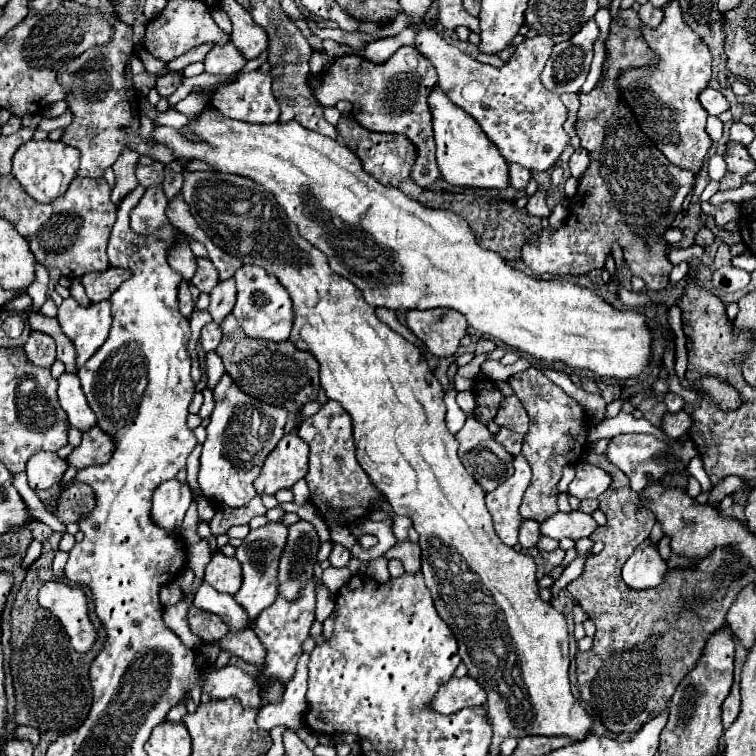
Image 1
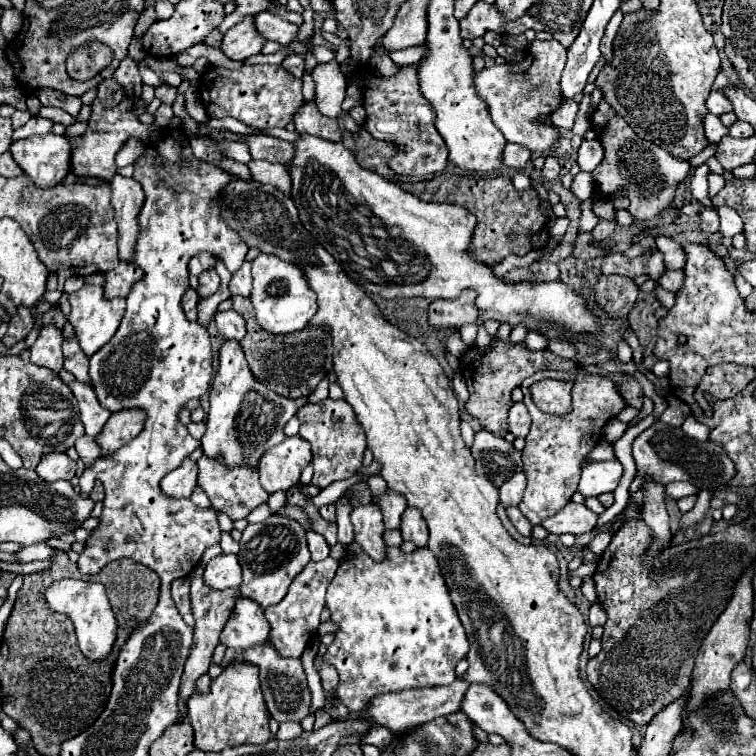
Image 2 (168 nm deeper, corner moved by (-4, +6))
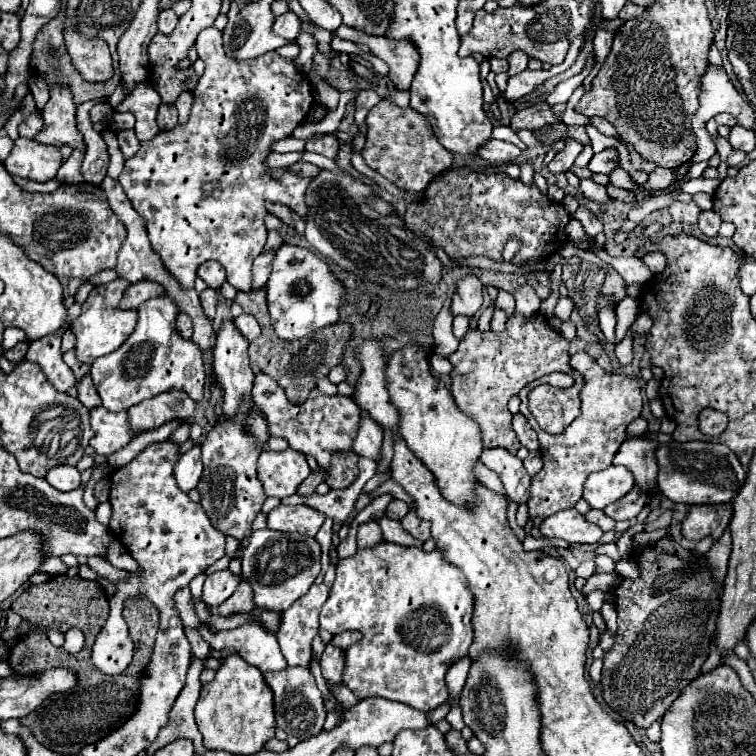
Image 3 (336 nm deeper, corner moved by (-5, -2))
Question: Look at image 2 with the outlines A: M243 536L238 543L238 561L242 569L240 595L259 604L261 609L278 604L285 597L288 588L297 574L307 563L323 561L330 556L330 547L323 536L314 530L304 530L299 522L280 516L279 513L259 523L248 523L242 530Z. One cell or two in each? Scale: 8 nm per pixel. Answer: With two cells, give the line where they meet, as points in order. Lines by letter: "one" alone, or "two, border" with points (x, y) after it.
A: two, border (306, 531), (305, 540), (311, 561)

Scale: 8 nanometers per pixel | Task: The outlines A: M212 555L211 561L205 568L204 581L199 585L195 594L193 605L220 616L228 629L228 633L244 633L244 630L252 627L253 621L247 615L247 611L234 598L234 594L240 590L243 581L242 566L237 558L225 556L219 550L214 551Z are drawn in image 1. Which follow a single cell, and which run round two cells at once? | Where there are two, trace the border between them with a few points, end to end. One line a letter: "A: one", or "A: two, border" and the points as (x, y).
A: two, border (203, 581), (209, 583), (219, 592), (231, 593), (233, 595)

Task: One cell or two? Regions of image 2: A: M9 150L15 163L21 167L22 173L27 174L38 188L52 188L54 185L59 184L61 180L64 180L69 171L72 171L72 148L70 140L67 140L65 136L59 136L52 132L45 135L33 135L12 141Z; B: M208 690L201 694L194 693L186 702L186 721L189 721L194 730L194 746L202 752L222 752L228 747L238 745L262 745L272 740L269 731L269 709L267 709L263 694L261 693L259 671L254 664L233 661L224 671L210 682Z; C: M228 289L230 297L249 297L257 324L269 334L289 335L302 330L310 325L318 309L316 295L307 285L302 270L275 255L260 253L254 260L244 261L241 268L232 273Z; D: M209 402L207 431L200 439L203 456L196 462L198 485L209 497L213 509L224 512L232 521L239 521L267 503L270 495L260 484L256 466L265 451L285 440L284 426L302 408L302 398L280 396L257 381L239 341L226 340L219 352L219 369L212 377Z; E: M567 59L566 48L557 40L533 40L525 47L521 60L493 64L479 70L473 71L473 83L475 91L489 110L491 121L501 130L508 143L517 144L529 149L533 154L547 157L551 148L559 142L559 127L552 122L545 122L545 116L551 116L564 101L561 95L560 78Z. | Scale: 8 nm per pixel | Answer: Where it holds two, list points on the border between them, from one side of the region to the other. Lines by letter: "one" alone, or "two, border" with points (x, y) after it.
A: one
B: one
C: two, border (252, 261), (251, 279), (249, 296)
D: two, border (203, 455), (218, 458), (227, 467), (246, 466), (255, 469)
E: one

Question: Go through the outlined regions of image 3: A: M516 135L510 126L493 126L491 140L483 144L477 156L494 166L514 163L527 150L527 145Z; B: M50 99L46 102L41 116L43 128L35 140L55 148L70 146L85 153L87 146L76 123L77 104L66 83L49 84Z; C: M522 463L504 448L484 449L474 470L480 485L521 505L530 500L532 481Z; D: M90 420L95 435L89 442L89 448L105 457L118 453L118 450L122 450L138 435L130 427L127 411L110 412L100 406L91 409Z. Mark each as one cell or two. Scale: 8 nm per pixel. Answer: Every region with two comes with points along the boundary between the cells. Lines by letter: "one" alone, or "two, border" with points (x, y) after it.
A: two, border (491, 139), (512, 141), (522, 151)
B: one
C: two, border (479, 461), (483, 462), (497, 475), (507, 496)
D: one

